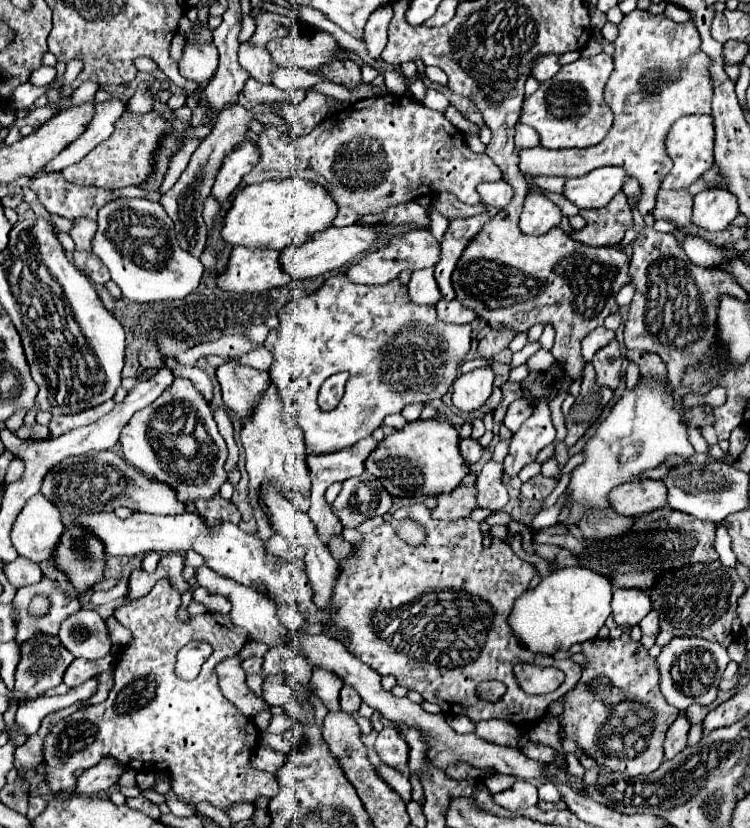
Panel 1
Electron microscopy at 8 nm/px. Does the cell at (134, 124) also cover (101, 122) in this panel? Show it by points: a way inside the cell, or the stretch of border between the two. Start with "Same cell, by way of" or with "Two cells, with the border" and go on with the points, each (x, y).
Two cells, with the border (61, 172), (66, 167), (79, 163), (96, 145), (108, 139), (113, 133), (116, 121), (121, 117), (121, 112), (124, 112), (126, 108)

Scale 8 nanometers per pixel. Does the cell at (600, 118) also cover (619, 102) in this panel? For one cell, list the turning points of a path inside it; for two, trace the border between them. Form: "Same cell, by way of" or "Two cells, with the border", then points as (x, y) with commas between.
Two cells, with the border (596, 146), (606, 138), (613, 125), (613, 113), (603, 98), (604, 87), (607, 85), (610, 77)

